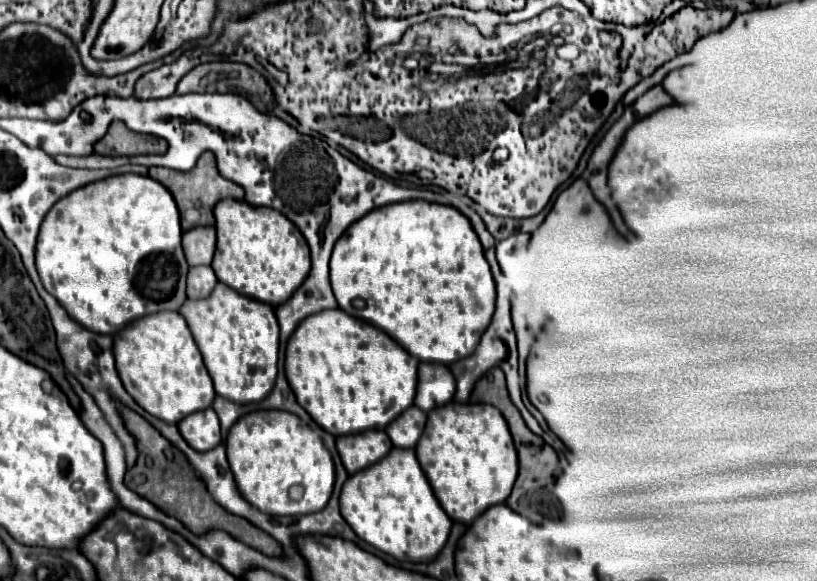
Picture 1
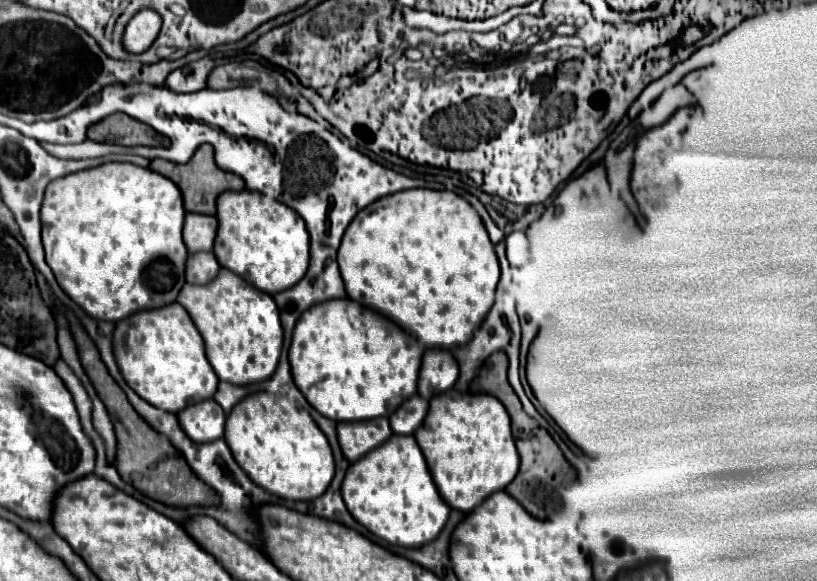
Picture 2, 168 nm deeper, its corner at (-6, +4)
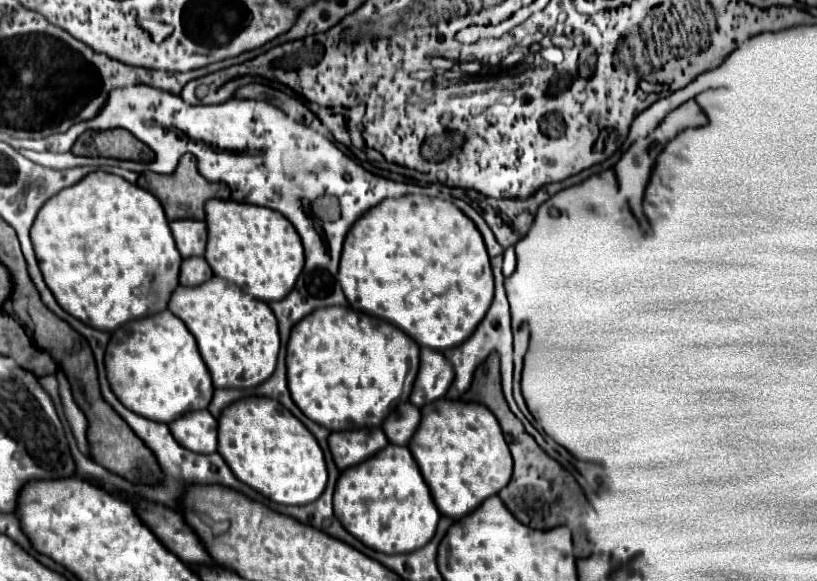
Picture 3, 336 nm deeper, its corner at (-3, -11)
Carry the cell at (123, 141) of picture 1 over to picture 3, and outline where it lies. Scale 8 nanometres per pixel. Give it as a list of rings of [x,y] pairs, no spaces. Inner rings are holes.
[[[125,129],[85,131],[75,141],[71,153],[87,155],[87,157],[131,159],[131,161],[139,161],[139,163],[151,163],[155,159],[155,153]]]

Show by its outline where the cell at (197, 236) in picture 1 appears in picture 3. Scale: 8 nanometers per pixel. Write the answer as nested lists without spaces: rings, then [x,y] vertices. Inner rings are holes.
[[[181,219],[171,223],[171,231],[177,243],[177,249],[183,259],[187,257],[203,257],[207,245],[207,227],[203,221]]]

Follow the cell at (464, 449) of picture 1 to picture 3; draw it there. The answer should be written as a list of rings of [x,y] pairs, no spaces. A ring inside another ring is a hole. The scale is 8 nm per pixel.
[[[437,399],[423,411],[423,423],[411,437],[413,453],[423,479],[427,481],[439,513],[459,519],[477,509],[487,497],[507,487],[513,475],[513,459],[495,415],[479,403]]]

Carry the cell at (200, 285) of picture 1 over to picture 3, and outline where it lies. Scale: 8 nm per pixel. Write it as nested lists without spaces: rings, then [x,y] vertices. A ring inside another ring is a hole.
[[[183,259],[179,283],[185,287],[197,287],[213,277],[213,271],[205,259]]]

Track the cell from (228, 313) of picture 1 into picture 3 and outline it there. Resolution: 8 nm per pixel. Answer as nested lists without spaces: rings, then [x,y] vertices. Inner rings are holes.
[[[211,277],[199,287],[179,285],[171,297],[169,311],[177,315],[197,339],[199,353],[217,389],[249,389],[273,375],[279,353],[279,331],[277,319],[267,303],[253,299],[231,281]]]

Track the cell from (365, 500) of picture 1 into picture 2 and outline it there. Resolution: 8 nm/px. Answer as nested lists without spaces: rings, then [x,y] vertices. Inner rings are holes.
[[[390,436],[386,444],[374,448],[356,460],[346,470],[342,482],[342,498],[350,514],[378,538],[416,548],[432,542],[444,528],[450,506],[438,494],[438,488],[430,476],[422,450],[418,448],[414,436]]]

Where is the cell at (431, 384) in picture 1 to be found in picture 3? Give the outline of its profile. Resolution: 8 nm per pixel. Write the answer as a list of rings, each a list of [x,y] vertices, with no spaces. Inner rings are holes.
[[[421,349],[421,367],[409,401],[415,407],[425,407],[427,403],[441,399],[451,387],[453,375],[453,367],[443,353]]]

